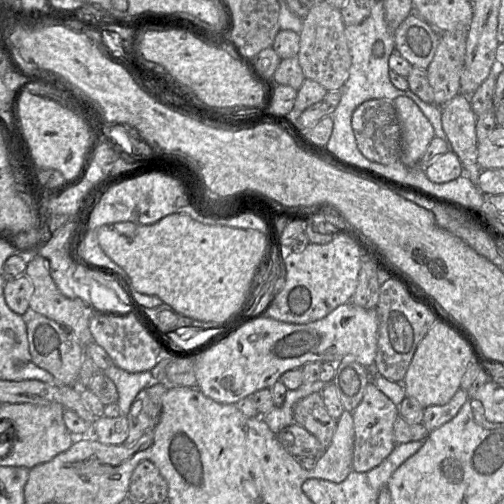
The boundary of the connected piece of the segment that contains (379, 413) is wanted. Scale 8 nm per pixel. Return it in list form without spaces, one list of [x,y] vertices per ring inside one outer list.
[[[368,383],[359,405],[350,412],[354,421],[354,449],[352,469],[368,472],[377,467],[395,448],[393,426],[399,417],[396,406],[374,383]]]

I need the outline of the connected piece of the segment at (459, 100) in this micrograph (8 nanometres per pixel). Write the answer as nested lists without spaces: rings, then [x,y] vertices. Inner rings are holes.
[[[458,94],[439,107],[442,109],[442,127],[447,135],[449,151],[456,153],[464,168],[461,176],[466,176],[478,187],[483,169],[477,162],[477,117],[472,110],[470,96]]]

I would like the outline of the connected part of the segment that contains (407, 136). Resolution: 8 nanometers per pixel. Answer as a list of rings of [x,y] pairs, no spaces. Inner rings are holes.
[[[407,96],[392,101],[402,133],[401,162],[419,165],[429,143],[435,137],[431,122],[417,104]]]

